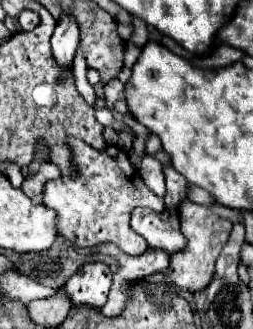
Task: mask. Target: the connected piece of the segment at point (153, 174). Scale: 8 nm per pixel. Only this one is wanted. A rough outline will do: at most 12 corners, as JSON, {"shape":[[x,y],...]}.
{"shape":[[145,155],[145,185],[165,197],[165,177],[161,163]]}

